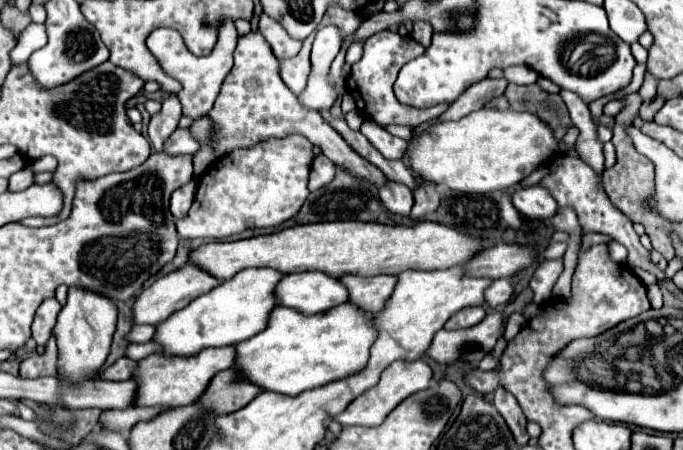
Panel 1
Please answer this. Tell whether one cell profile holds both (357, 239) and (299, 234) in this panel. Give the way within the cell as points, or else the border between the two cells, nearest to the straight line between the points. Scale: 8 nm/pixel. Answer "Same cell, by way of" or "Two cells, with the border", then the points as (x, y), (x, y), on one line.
Same cell, by way of (328, 236)

